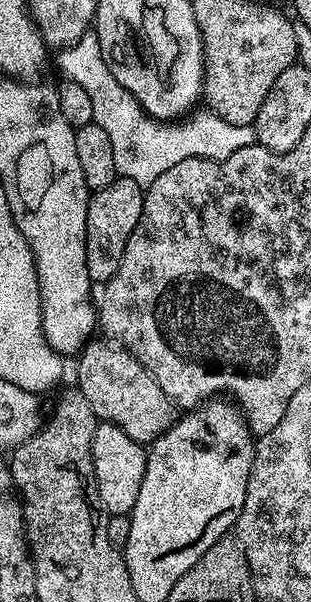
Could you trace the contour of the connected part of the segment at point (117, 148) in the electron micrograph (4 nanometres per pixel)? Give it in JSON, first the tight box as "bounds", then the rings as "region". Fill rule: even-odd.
{"bounds":[56,30,256,186],"region":[[[93,30],[85,32],[75,44],[61,49],[56,56],[56,68],[65,79],[78,83],[92,102],[94,123],[105,130],[112,141],[112,155],[116,158],[116,170],[119,176],[132,178],[132,182],[148,186],[160,178],[166,170],[172,170],[176,162],[184,162],[188,158],[204,158],[205,160],[223,160],[236,150],[244,150],[244,146],[256,143],[254,129],[251,126],[232,126],[232,122],[224,122],[224,118],[213,114],[198,116],[191,124],[169,124],[157,122],[146,115],[116,78],[112,78],[112,70],[108,70],[108,62],[104,62],[104,54],[100,50],[98,35]]]}

